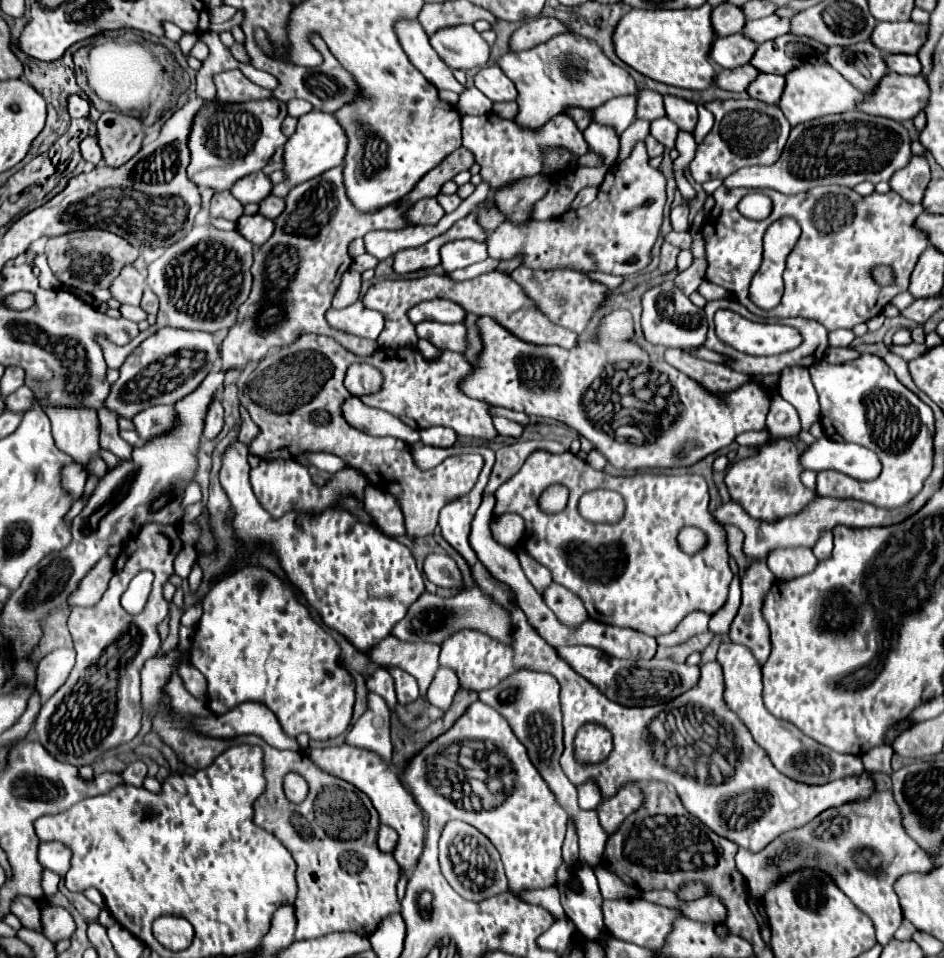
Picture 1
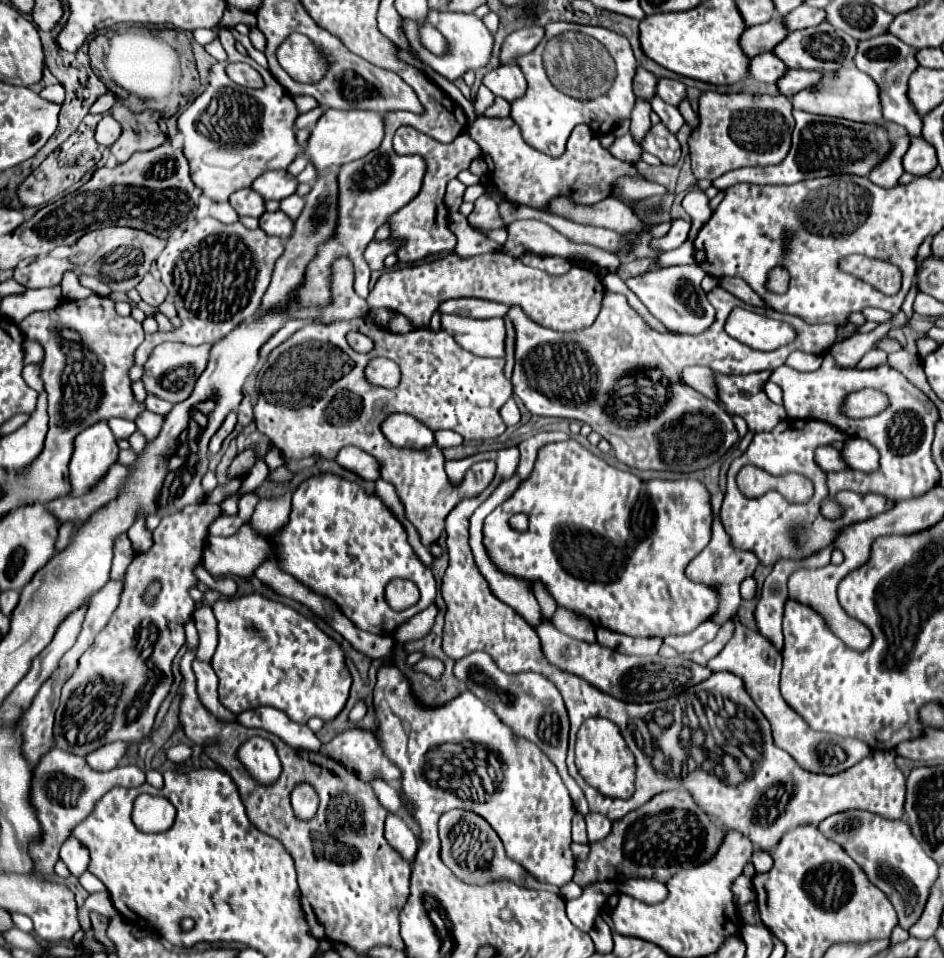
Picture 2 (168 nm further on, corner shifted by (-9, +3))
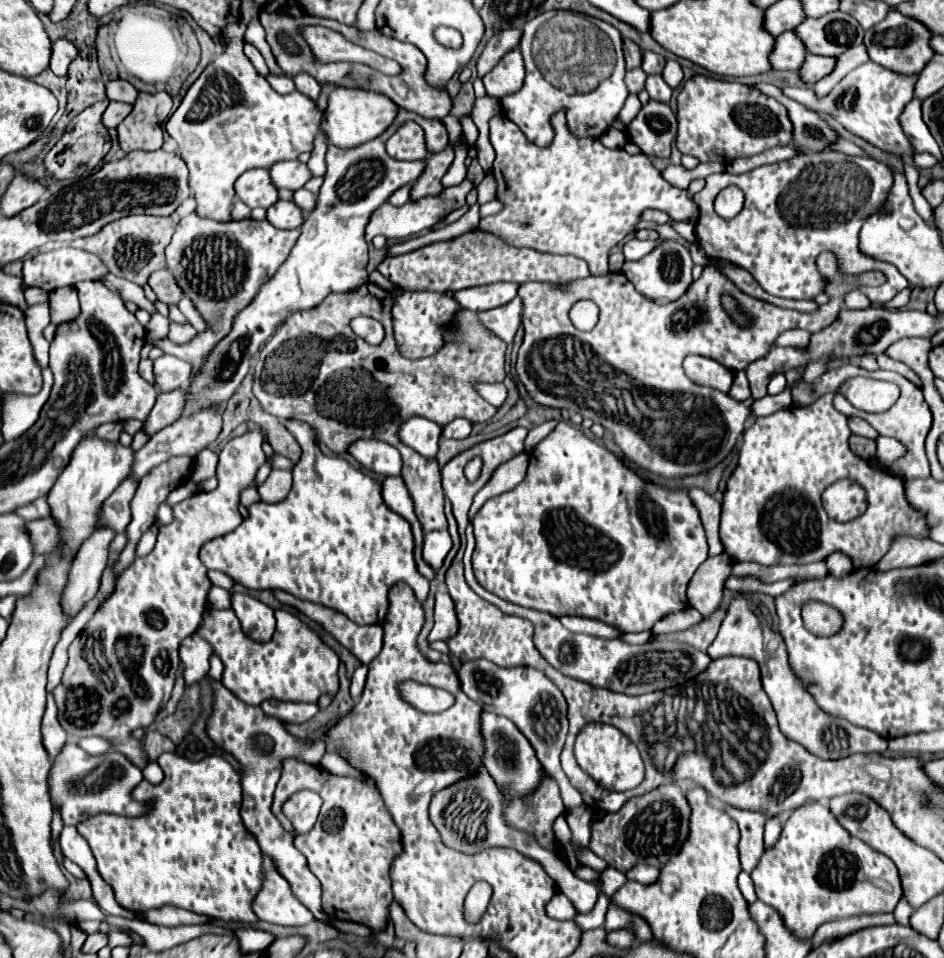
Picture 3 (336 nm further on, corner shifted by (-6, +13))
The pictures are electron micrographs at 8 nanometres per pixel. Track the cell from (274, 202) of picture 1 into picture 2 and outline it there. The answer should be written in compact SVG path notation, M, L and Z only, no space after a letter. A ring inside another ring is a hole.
M291 195L291 197L285 197L285 199L281 201L281 211L283 211L287 217L291 217L291 219L299 217L301 209L303 209L303 199L301 199L299 195Z

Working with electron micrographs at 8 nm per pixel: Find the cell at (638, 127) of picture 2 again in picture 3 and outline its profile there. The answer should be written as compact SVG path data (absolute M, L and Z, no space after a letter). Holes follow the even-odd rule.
M634 67L634 69L626 71L626 85L628 85L630 93L642 91L644 89L644 81L646 81L646 75L644 75L642 67Z

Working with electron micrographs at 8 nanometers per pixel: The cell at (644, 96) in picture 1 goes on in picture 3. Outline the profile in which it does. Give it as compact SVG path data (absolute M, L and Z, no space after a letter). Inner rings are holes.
M624 39L624 59L628 69L640 65L640 47L630 39Z

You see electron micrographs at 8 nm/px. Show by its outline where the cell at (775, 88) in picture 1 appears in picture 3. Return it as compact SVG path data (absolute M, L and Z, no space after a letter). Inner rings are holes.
M808 55L804 61L804 67L800 67L798 75L802 81L814 85L820 81L824 75L830 75L832 69L836 67L836 57L820 57L820 55Z

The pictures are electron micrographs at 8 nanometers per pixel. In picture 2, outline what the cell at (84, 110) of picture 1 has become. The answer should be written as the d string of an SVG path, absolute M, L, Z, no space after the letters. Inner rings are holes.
M105 93L105 95L101 95L101 97L91 105L89 113L91 113L91 115L95 115L95 113L105 113L107 109L113 107L113 103L117 103L117 99L115 99L111 93Z

